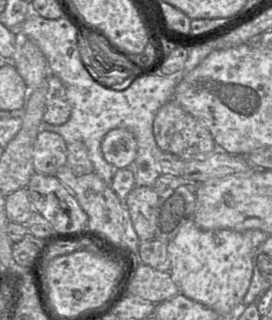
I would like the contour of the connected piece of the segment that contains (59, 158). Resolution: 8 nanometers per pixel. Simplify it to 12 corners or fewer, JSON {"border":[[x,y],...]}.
{"border":[[41,130],[34,144],[36,173],[55,175],[67,163],[67,143]]}

